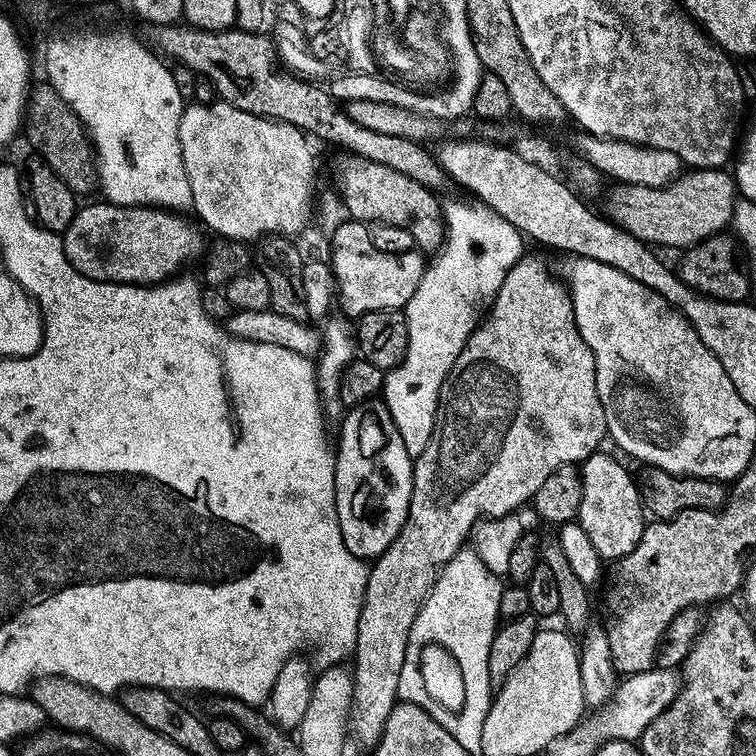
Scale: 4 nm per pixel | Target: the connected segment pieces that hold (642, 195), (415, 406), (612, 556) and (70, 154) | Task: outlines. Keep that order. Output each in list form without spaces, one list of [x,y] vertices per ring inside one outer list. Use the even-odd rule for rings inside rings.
[[[724,168],[688,170],[675,182],[661,188],[633,184],[620,184],[613,188],[616,189],[608,196],[608,211],[606,211],[609,220],[649,246],[661,244],[664,248],[680,248],[679,250],[693,248],[706,238],[723,233],[731,225],[732,215],[738,203],[737,183],[733,173]]]
[[[464,200],[443,201],[442,215],[446,229],[444,242],[425,267],[418,282],[418,290],[414,290],[410,302],[402,309],[408,323],[408,349],[404,361],[390,372],[390,388],[392,384],[390,407],[396,414],[420,412],[420,433],[417,434],[416,441],[411,441],[410,444],[413,457],[420,456],[422,450],[426,450],[436,425],[436,407],[440,401],[444,380],[450,374],[458,354],[462,354],[465,342],[478,327],[475,304],[480,304],[483,300],[491,302],[496,299],[506,274],[526,252],[525,237],[506,218],[500,217],[494,209],[488,208],[481,202],[471,203],[467,204]]]
[[[597,450],[579,465],[582,498],[578,515],[578,528],[583,539],[599,554],[601,561],[618,562],[642,538],[646,523],[646,505],[640,495],[637,477],[628,473],[624,464],[619,464],[610,453]]]
[[[47,82],[41,84],[33,83],[28,94],[28,106],[26,109],[26,132],[28,128],[28,140],[32,143],[32,148],[39,159],[45,160],[70,186],[70,190],[76,193],[77,197],[84,198],[87,192],[92,192],[96,188],[96,149],[93,147],[93,137],[89,129],[78,118],[78,114],[54,90],[54,86]]]

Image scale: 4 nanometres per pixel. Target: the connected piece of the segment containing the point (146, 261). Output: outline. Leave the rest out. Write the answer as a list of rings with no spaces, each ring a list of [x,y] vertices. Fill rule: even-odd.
[[[111,202],[104,204],[88,204],[77,207],[74,222],[66,226],[62,234],[64,253],[82,274],[91,280],[107,284],[162,284],[177,274],[183,273],[191,260],[199,261],[206,251],[205,233],[199,223],[187,220],[187,215],[166,208],[143,208],[142,206],[122,206]]]

